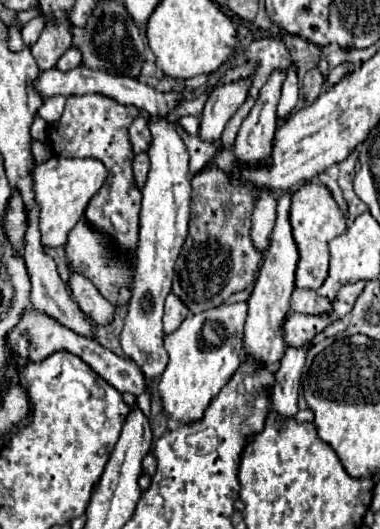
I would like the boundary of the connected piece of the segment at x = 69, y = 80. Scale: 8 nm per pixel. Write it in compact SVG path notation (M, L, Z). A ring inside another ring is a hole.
M81 64L79 68L73 68L71 72L59 72L57 68L47 70L47 72L41 72L39 78L35 80L35 88L37 88L37 92L39 92L41 96L57 96L57 94L61 94L61 96L67 98L67 96L83 96L83 94L88 93L105 94L105 96L111 96L113 100L119 100L121 104L137 106L139 110L145 110L145 112L149 112L149 114L159 114L159 112L169 114L169 112L177 106L177 102L179 102L179 98L181 98L179 92L159 94L159 92L155 92L153 88L141 84L141 82L135 80L135 78L115 76L115 74L109 74L109 72L103 72L103 70L87 68L87 66L83 66L83 64ZM161 98L163 98L163 106L161 106Z

